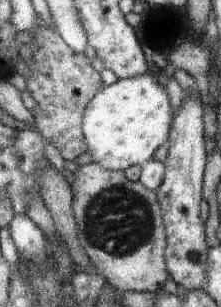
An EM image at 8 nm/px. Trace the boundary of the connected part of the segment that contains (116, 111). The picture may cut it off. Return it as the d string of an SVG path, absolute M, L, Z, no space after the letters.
M145 73L105 85L104 90L91 100L82 130L93 163L112 171L127 171L129 167L141 167L143 162L153 158L155 150L168 141L171 126L171 104L167 92L157 84L155 76Z

